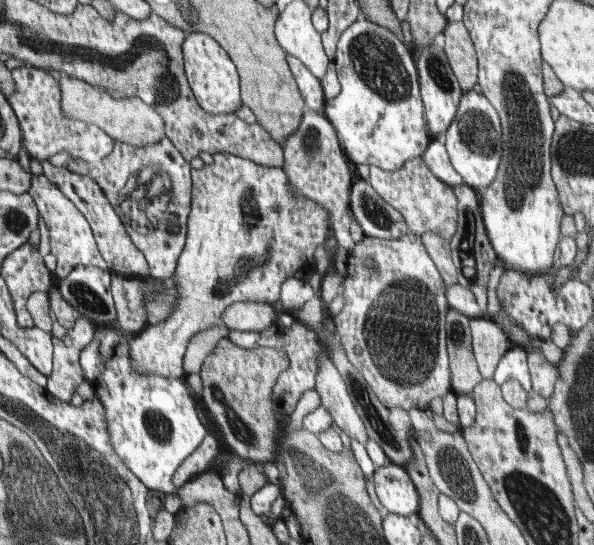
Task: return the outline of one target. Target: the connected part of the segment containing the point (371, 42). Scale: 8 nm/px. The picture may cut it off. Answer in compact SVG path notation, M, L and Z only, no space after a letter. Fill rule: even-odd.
M360 17L340 35L337 42L336 56L332 58L332 62L335 64L337 77L339 83L341 84L341 91L334 98L326 100L324 114L333 124L338 136L341 137L341 147L345 149L346 156L349 156L350 160L352 160L354 164L376 166L378 168L382 168L382 170L390 172L394 172L394 170L404 167L410 160L422 156L432 137L428 131L428 120L426 120L424 113L425 103L422 98L420 98L421 90L418 90L419 74L416 74L417 64L414 64L412 54L408 52L408 48L404 46L402 40L382 25L374 24L373 22Z

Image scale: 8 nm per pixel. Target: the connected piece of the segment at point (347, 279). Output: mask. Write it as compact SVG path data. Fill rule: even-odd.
M410 233L402 236L402 238L398 238L398 240L366 236L364 240L358 241L349 249L347 273L345 274L342 287L340 287L340 293L343 296L344 307L338 315L332 317L335 323L335 332L341 338L341 343L349 361L364 375L365 381L371 386L371 389L376 393L376 396L384 406L387 406L389 409L392 407L402 407L409 412L413 409L424 411L429 407L431 400L438 397L443 398L447 392L452 390L452 369L449 367L449 356L447 353L447 325L450 307L446 300L446 284L442 280L435 262L431 259L420 237ZM367 260L371 260L375 264L374 272L369 271L369 268L365 265Z

